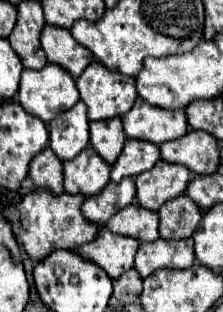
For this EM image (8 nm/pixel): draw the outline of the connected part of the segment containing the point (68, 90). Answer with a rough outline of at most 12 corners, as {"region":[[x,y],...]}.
{"region":[[66,70],[22,72],[18,100],[48,124],[80,96]]}

